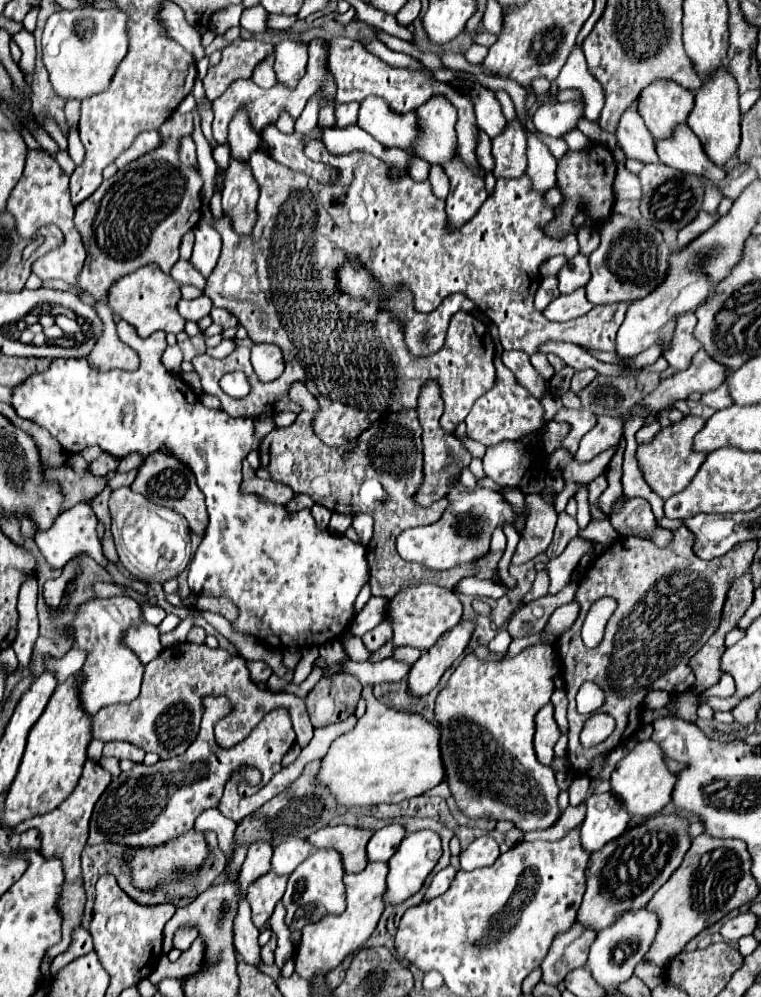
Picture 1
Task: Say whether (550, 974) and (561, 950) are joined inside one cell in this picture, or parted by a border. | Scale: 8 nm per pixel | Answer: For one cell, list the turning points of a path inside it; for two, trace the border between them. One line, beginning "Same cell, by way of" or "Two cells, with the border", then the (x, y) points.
Same cell, by way of (550, 961)

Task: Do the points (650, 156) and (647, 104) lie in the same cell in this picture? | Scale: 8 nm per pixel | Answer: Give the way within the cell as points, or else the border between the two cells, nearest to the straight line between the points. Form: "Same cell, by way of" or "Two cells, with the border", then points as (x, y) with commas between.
Two cells, with the border (637, 102), (637, 110), (640, 114), (640, 117), (644, 120), (644, 123), (646, 124), (648, 131), (657, 140)

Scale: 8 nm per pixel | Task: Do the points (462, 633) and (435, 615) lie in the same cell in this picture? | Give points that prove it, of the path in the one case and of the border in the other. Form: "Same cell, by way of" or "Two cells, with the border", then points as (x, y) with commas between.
Two cells, with the border (423, 652), (433, 647), (434, 643), (448, 629), (452, 629), (452, 627), (461, 623), (461, 620)

